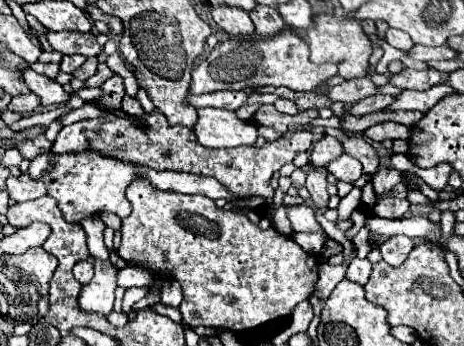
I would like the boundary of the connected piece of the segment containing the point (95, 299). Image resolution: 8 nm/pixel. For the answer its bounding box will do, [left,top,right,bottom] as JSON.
[78,260,116,316]

